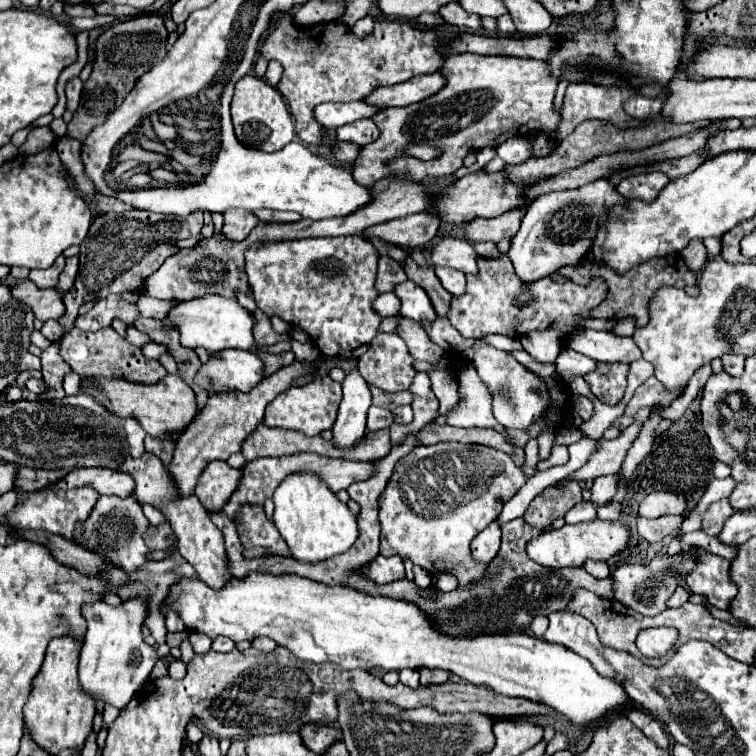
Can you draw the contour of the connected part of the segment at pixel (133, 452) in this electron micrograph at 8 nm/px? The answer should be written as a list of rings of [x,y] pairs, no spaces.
[[[128,418],[128,420],[126,420],[124,430],[126,430],[126,442],[128,442],[128,452],[130,452],[130,456],[132,456],[132,458],[142,456],[146,432],[138,426],[138,422],[134,422],[134,418]]]

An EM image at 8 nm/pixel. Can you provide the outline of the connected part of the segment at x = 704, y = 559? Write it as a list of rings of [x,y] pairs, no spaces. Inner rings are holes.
[[[694,550],[696,566],[686,576],[686,586],[692,594],[702,594],[720,610],[728,610],[738,594],[738,586],[730,578],[730,562],[710,552]]]

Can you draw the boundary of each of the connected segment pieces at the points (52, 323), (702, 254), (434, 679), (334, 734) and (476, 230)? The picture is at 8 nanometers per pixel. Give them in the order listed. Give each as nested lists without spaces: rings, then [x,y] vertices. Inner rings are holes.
[[[48,320],[48,322],[44,322],[44,326],[42,326],[40,332],[42,332],[50,342],[56,342],[56,340],[60,340],[60,338],[66,334],[64,326],[60,326],[58,320]]]
[[[694,238],[688,242],[688,246],[682,250],[682,258],[686,260],[686,264],[690,264],[690,268],[694,272],[700,272],[706,264],[706,258],[708,258],[708,252],[706,252],[706,246],[700,238]]]
[[[420,670],[420,682],[422,684],[442,684],[450,678],[444,670]]]
[[[318,724],[302,726],[300,734],[302,734],[302,740],[306,742],[306,746],[310,750],[314,750],[316,754],[324,754],[334,742],[340,742],[342,740],[342,732],[338,728],[318,726]]]
[[[510,210],[498,218],[476,218],[466,226],[466,238],[470,242],[500,242],[502,238],[512,238],[522,222],[524,210]]]

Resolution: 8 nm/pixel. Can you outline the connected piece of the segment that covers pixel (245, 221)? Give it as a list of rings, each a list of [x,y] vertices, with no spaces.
[[[226,210],[224,212],[224,228],[222,232],[226,234],[228,240],[232,242],[242,242],[248,238],[252,228],[258,224],[256,216],[246,212],[246,210]]]

